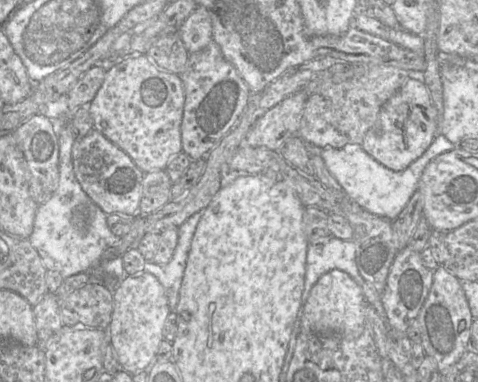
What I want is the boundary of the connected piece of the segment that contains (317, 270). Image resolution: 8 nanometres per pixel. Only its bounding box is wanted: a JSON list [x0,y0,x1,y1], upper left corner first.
[295,235,386,327]

